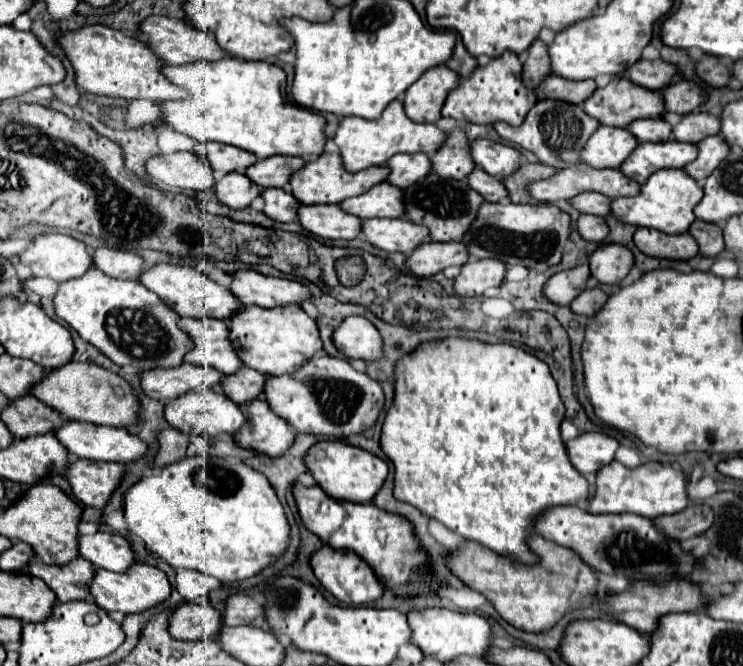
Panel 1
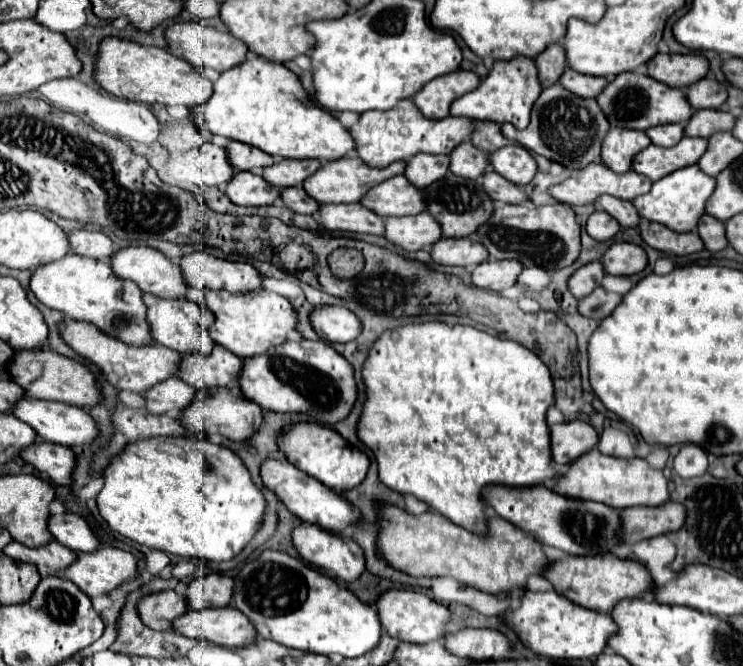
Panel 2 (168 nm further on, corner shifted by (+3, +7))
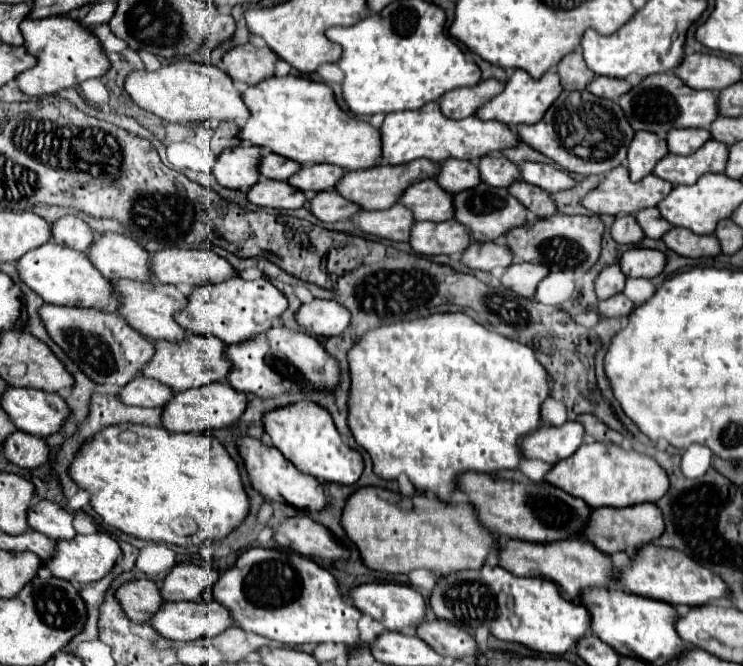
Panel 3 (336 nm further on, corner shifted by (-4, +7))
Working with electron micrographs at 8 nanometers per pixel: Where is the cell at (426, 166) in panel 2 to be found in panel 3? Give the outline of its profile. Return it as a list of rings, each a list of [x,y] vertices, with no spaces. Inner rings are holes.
[[[446,161],[442,163],[440,175],[436,177],[440,187],[448,193],[460,193],[464,189],[474,189],[482,183],[478,163],[470,161]]]

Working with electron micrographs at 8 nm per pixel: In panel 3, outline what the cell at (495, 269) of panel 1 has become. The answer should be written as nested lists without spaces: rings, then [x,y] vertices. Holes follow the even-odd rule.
[[[514,263],[506,269],[504,277],[500,279],[504,287],[512,289],[522,297],[534,297],[538,283],[550,273],[546,265],[532,265],[532,263]]]

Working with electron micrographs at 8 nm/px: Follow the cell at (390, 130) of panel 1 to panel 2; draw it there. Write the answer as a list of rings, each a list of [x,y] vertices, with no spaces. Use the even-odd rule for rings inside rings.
[[[401,99],[389,111],[365,111],[349,133],[355,141],[355,151],[361,161],[369,167],[387,167],[393,161],[403,161],[415,153],[449,153],[473,131],[473,123],[465,117],[445,117],[445,119],[425,119],[421,111],[415,109],[411,99]]]

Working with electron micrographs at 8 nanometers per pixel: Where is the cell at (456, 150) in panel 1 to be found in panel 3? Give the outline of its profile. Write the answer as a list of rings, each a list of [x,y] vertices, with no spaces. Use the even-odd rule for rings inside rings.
[[[488,155],[480,159],[480,175],[482,181],[494,187],[510,187],[512,183],[520,181],[520,169],[504,155]]]

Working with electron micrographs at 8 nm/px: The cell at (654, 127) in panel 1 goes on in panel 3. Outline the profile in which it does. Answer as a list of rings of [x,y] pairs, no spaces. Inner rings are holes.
[[[674,129],[668,133],[668,147],[676,155],[692,155],[710,139],[712,135],[706,129]]]

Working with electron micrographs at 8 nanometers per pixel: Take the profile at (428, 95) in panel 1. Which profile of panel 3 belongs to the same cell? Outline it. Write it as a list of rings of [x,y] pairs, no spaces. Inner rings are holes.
[[[486,79],[474,87],[462,87],[462,89],[448,91],[438,103],[446,117],[464,119],[464,117],[472,117],[486,101],[496,97],[500,89],[504,89],[500,81]]]

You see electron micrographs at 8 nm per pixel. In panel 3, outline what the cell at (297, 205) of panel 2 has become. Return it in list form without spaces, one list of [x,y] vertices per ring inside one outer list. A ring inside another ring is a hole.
[[[336,191],[316,193],[316,197],[308,201],[308,207],[312,209],[312,213],[320,221],[332,221],[332,223],[334,221],[342,221],[342,219],[356,217],[362,211],[362,207],[358,203],[352,203],[352,201],[344,199]]]

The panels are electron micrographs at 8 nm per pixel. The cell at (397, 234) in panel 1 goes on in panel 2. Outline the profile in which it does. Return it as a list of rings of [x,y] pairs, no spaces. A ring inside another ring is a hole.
[[[425,211],[407,217],[387,217],[385,239],[405,251],[419,251],[441,239],[441,227]]]

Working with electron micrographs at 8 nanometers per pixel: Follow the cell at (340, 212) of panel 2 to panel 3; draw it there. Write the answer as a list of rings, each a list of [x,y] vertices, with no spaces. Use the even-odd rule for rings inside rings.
[[[400,203],[386,211],[360,211],[354,221],[362,231],[390,241],[408,241],[416,223],[412,211]]]

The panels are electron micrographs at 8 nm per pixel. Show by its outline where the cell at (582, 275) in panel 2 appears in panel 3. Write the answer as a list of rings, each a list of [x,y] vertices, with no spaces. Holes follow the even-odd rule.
[[[610,265],[596,279],[596,295],[598,299],[608,299],[612,295],[622,293],[624,285],[626,285],[626,275],[622,273],[620,265]]]

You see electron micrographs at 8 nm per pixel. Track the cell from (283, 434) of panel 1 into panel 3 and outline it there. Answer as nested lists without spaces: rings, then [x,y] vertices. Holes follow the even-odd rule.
[[[210,383],[198,389],[186,389],[186,391],[174,393],[174,397],[162,407],[162,425],[168,431],[180,431],[180,433],[184,431],[202,433],[206,429],[222,429],[240,419],[246,403],[248,403],[248,397],[232,389],[228,383]]]

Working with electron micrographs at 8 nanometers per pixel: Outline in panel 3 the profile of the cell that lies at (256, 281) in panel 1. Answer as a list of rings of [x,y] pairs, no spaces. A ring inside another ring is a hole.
[[[162,249],[150,255],[152,279],[178,285],[186,283],[198,287],[204,283],[220,283],[236,275],[232,265],[212,251],[202,249]]]

